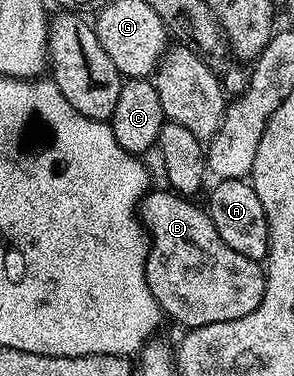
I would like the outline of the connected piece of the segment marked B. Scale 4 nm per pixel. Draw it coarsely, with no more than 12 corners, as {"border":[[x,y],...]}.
{"border":[[151,190],[137,213],[160,309],[187,330],[257,310],[264,265],[206,207]]}

